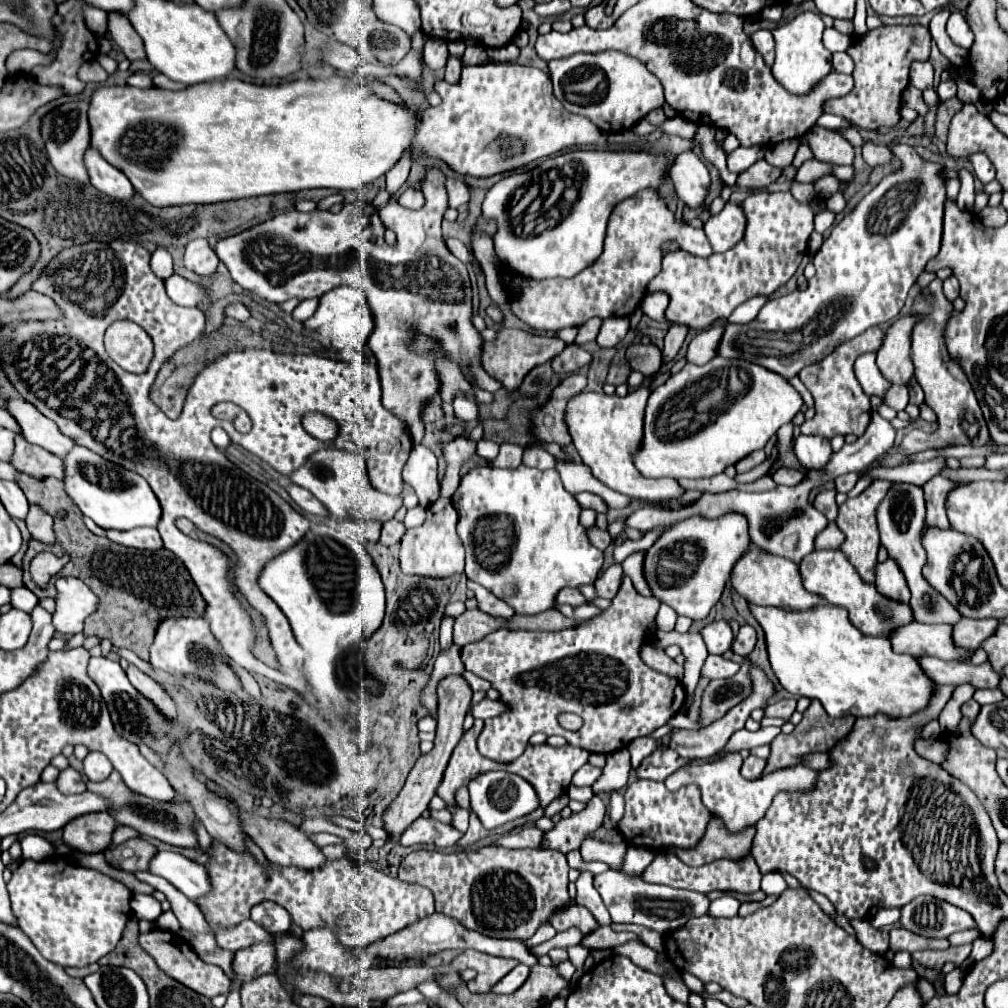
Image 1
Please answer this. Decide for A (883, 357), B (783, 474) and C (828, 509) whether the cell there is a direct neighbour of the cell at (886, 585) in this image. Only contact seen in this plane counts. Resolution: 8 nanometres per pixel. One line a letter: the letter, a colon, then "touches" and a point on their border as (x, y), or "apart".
A: apart
B: apart
C: apart

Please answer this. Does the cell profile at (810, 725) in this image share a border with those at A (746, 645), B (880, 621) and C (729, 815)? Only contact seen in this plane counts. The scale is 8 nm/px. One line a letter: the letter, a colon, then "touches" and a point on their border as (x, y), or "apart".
A: apart
B: apart
C: touches (782, 768)

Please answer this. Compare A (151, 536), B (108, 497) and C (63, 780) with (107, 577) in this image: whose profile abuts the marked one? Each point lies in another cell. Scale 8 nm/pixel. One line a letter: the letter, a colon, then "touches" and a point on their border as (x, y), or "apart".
A: touches (130, 546)
B: touches (71, 498)
C: apart

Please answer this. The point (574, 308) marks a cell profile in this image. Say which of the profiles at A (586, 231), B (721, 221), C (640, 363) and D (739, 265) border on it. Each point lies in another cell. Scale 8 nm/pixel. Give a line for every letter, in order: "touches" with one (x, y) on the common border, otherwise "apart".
A: touches (596, 258)
B: touches (708, 240)
C: apart
D: touches (656, 274)

